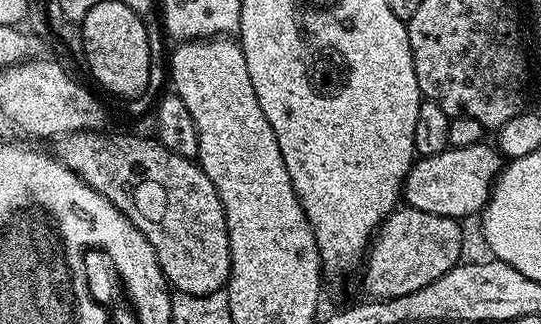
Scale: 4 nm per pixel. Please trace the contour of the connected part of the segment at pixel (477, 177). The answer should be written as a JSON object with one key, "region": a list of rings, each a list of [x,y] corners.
{"region":[[[481,143],[457,149],[449,147],[438,155],[420,157],[413,164],[404,180],[402,197],[409,209],[430,211],[430,215],[465,219],[471,213],[479,214],[487,205],[501,168],[501,154],[491,144]]]}

